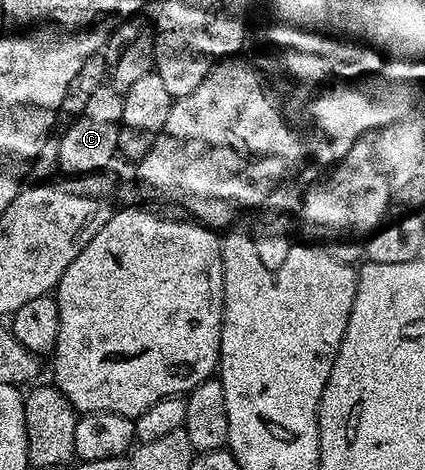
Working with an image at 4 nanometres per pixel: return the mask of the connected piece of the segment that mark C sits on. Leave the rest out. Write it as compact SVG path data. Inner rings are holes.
M99 87L95 90L95 94L91 94L83 114L79 114L79 118L64 125L62 132L65 133L60 134L58 139L58 169L66 177L90 176L92 172L105 172L108 169L107 166L112 162L113 156L118 155L124 101L124 95L116 92L113 87Z

